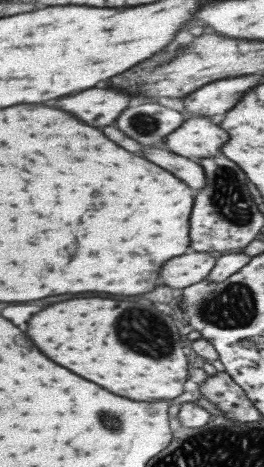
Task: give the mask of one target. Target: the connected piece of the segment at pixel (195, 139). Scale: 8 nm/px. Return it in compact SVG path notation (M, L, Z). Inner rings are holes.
M208 116L188 118L179 129L167 138L168 149L188 158L212 158L230 140L228 130Z

